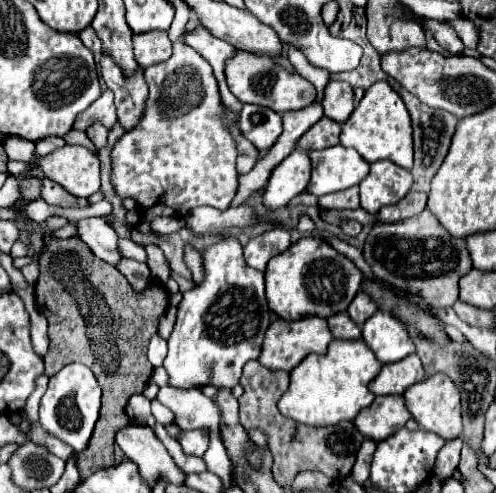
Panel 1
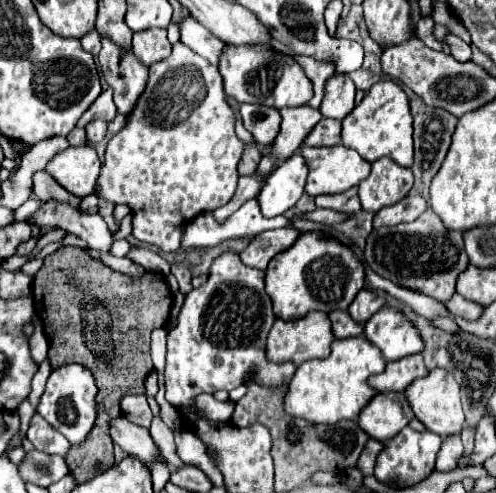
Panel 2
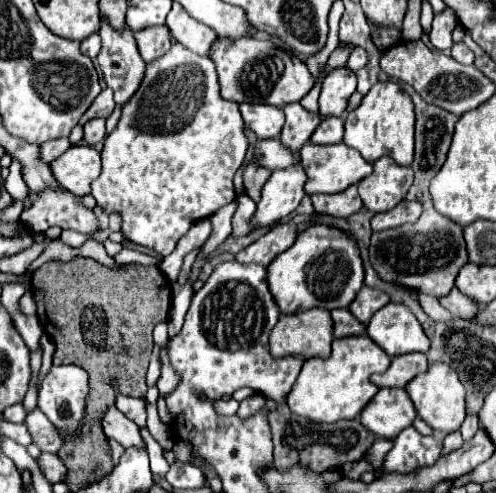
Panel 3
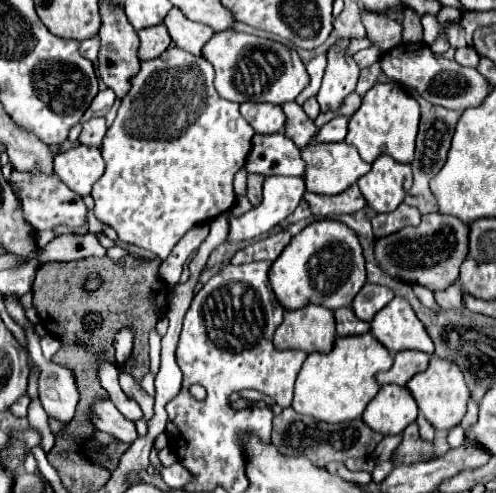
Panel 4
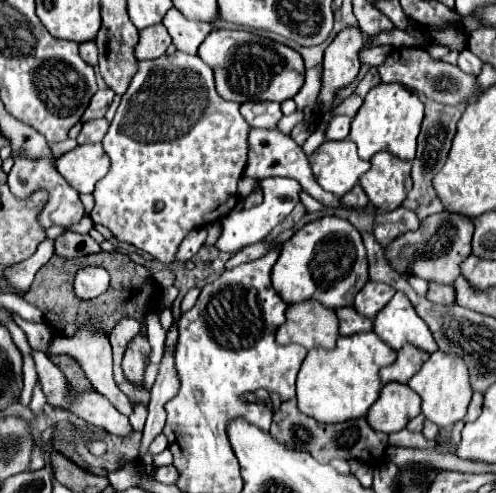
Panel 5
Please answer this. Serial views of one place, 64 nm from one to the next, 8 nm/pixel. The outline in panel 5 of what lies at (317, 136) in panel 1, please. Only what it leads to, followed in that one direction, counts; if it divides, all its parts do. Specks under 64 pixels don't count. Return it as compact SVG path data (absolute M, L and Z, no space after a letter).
M336 116L328 126L328 132L326 132L328 140L344 140L344 138L348 138L350 122L352 122L352 118L348 118L348 116Z

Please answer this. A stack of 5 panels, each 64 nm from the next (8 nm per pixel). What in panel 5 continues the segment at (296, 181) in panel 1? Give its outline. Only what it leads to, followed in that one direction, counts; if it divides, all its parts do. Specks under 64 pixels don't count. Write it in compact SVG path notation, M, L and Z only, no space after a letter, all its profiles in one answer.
M264 178L260 182L262 186L262 194L264 194L264 202L260 206L254 206L252 210L248 212L230 212L228 216L224 216L224 220L220 222L222 224L222 234L216 242L216 248L220 252L240 252L242 248L250 246L250 244L256 244L256 242L262 242L276 224L280 224L290 212L292 208L300 202L298 194L300 194L300 184L296 184L296 180L288 180L288 178Z

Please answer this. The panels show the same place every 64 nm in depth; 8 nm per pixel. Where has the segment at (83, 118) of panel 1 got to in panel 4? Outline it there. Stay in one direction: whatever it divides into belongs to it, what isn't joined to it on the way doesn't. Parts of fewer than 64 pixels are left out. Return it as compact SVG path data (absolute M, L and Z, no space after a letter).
M110 88L98 92L96 98L92 100L88 112L84 112L84 122L90 120L90 118L94 118L94 116L106 116L106 112L108 112L108 110L112 108L112 104L114 104L114 98L116 98L116 96L114 96L114 92L112 92Z

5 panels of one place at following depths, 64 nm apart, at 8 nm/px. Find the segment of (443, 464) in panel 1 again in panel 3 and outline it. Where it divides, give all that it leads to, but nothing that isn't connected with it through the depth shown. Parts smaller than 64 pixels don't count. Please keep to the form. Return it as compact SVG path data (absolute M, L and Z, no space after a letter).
M456 430L456 432L450 432L450 434L444 438L444 450L442 450L442 454L448 454L448 452L458 450L460 444L464 444L460 432L458 432L458 430Z

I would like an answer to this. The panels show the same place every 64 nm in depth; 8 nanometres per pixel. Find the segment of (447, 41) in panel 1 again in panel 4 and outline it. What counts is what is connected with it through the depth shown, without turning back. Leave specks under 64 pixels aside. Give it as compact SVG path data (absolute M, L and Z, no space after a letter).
M458 48L456 50L456 62L460 66L470 66L470 68L476 68L478 66L478 54L472 52L472 48Z

